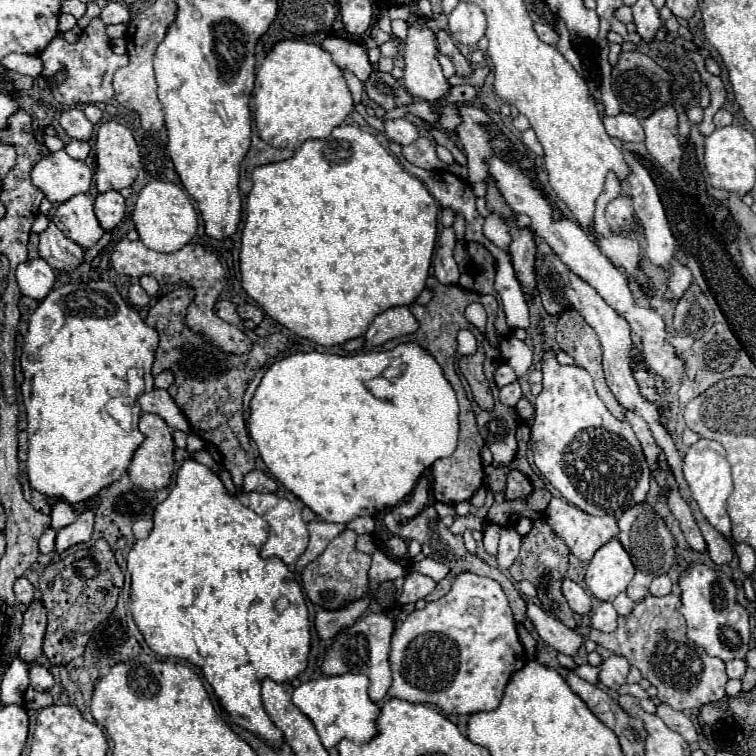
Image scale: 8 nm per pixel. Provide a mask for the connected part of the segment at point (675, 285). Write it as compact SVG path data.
M671 262L671 280L669 280L669 292L667 298L681 298L687 288L693 284L693 274L687 266L679 262Z

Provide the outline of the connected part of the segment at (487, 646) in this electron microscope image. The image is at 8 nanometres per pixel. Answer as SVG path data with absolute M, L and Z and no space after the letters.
M459 574L447 596L429 602L423 610L415 610L401 622L391 640L391 672L393 684L389 698L401 698L413 704L435 704L445 714L473 714L495 710L501 702L503 688L511 674L527 662L527 654L519 642L515 620L501 586L477 574Z

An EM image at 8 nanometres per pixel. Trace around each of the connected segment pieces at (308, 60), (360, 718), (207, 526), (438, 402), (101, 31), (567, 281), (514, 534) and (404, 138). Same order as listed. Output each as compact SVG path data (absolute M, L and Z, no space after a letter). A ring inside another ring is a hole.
M279 40L263 60L255 78L255 124L259 136L273 148L299 148L307 138L327 138L353 110L353 98L343 78L343 70L333 62L331 54L315 42Z
M363 674L323 676L297 686L293 692L293 704L315 724L321 744L327 750L337 746L339 740L343 738L349 738L355 744L365 744L377 734L375 718L379 716L379 704L369 700L367 686L369 686L369 678Z
M185 460L181 464L179 472L177 472L175 488L169 492L167 500L163 500L155 508L151 534L145 540L137 540L133 544L133 548L129 550L129 556L127 556L127 570L131 572L131 604L129 604L129 608L131 608L133 620L137 624L137 628L141 630L147 646L155 654L159 654L159 656L171 656L171 658L185 658L191 664L195 664L197 668L201 668L203 674L205 674L205 678L207 678L207 682L213 686L217 698L221 700L223 708L229 712L231 720L235 724L243 726L245 730L257 734L259 738L267 740L269 744L279 746L283 742L283 734L273 724L273 720L269 718L269 714L263 708L263 702L261 702L261 680L263 678L271 678L271 680L277 680L277 682L287 682L287 680L293 680L299 672L303 672L305 666L307 666L311 632L309 632L307 604L305 604L303 592L301 592L301 588L299 588L293 572L279 558L267 558L265 560L265 558L259 556L261 546L267 542L267 538L269 538L269 524L261 516L257 516L251 508L243 506L235 496L227 494L227 490L221 484L219 476L211 468L207 468L207 466L203 466L203 464L195 462L195 460Z
M399 344L393 350L387 352L358 352L353 355L339 356L334 354L321 354L321 352L307 352L307 354L293 354L279 362L273 362L267 372L261 378L261 384L257 386L253 398L251 398L251 414L249 414L249 434L257 444L259 456L263 458L269 472L289 490L293 492L305 506L309 506L321 520L325 522L351 522L359 516L373 516L379 510L397 506L415 486L417 478L425 468L429 468L435 460L447 458L453 454L457 446L457 400L451 384L445 380L441 366L431 358L423 348L409 344Z
M93 18L89 26L83 30L83 36L73 44L69 44L61 36L55 36L49 42L47 50L43 50L43 56L39 58L43 60L43 70L41 70L43 80L51 86L55 100L61 104L69 104L69 106L111 100L113 98L113 86L111 86L113 74L117 68L127 64L127 58L119 58L111 50L111 40L105 32L105 24L99 18ZM59 72L67 72L67 76L59 86L53 86Z
M533 232L533 240L535 240L535 248L537 248L537 250L535 250L535 290L537 290L537 294L539 294L541 302L543 302L545 312L551 314L551 316L559 316L559 314L563 314L565 310L573 308L573 310L577 310L577 312L585 318L585 322L597 332L597 336L599 336L599 340L601 340L601 346L603 346L605 380L607 380L607 384L609 384L613 396L617 398L617 402L619 402L621 406L633 410L633 412L639 414L643 420L647 420L647 424L651 426L653 438L657 440L657 444L659 444L661 450L665 452L667 464L669 464L669 468L671 468L673 474L675 474L677 486L679 486L679 494L687 500L687 504L689 504L691 510L693 510L693 516L695 516L695 520L697 520L697 524L699 524L699 528L701 528L701 534L703 534L703 538L705 538L705 542L707 542L707 550L709 550L711 560L713 560L715 564L719 564L719 566L721 566L721 564L729 564L729 562L733 560L733 548L731 548L731 544L727 542L727 538L725 538L723 534L719 534L719 532L703 518L703 514L701 514L697 502L693 500L693 496L691 496L691 492L689 492L689 484L687 484L687 480L683 478L683 472L681 472L681 462L683 462L683 458L679 456L679 452L677 452L677 448L675 448L675 444L673 444L673 438L669 436L669 432L665 430L665 426L659 422L659 412L657 412L655 404L649 404L647 400L641 398L639 388L637 388L637 384L635 384L635 380L633 380L633 374L631 374L631 368L629 368L629 360L641 356L641 352L637 350L637 346L635 346L633 340L631 340L631 328L629 328L627 320L625 320L615 308L611 308L611 306L599 296L599 292L597 292L591 284L587 284L583 278L579 278L577 274L573 274L573 272L559 260L559 256L553 252L553 248L551 248L539 234Z
M507 526L501 530L501 540L499 540L499 552L497 552L497 562L501 568L509 568L517 554L519 554L519 548L521 548L521 534Z
M397 118L397 120L387 120L385 122L385 134L389 140L407 146L411 142L415 142L419 138L419 132L415 128L413 122L409 122L407 118Z

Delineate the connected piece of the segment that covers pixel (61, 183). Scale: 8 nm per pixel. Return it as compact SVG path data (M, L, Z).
M53 152L47 158L39 160L31 170L33 184L45 194L51 202L65 202L77 194L89 192L93 172L85 162L73 160L61 152Z

